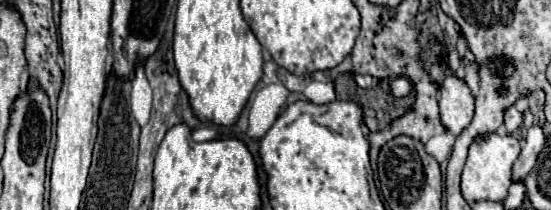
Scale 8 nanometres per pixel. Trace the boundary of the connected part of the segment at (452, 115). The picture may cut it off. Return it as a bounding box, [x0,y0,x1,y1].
[440,76,474,136]

